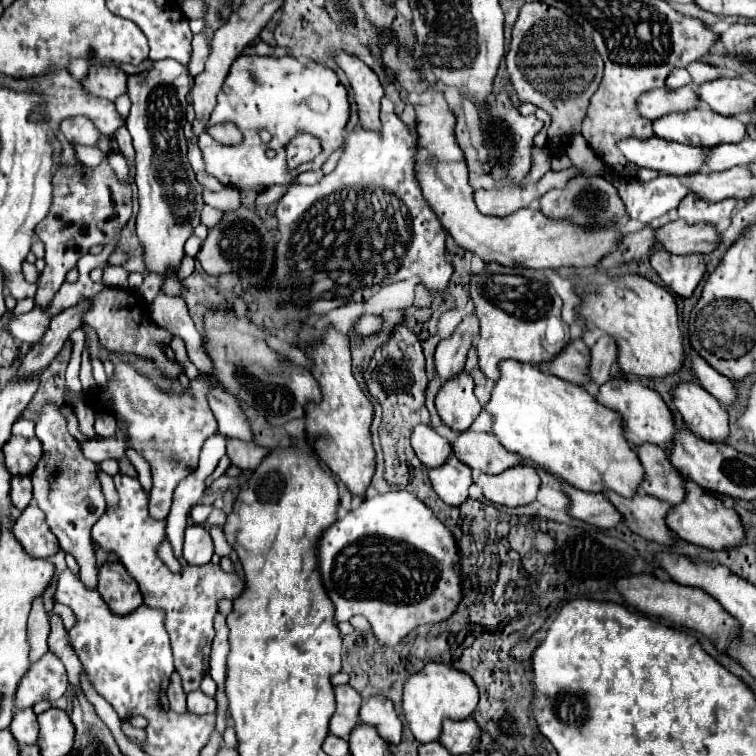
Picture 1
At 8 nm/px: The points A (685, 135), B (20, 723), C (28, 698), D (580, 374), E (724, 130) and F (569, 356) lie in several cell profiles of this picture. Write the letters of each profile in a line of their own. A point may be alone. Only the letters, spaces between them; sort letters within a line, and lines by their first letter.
A E
B
C
D F

